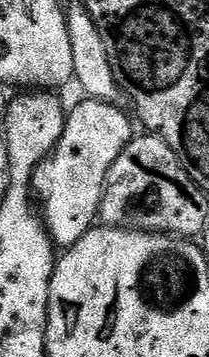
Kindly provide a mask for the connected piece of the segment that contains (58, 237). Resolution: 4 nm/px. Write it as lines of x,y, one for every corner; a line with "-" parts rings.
85,97
76,107
67,111
64,120
64,131
59,140
56,141
56,148
40,163
39,168
32,173
32,189
38,209
44,220
44,227
48,230
53,243
57,247
67,248
72,246
82,236
86,236
88,230
97,225
100,212
100,201
106,184
106,176
118,160
120,153
128,147
134,137
132,131
133,119
123,114
119,105
110,102
99,102
97,98

